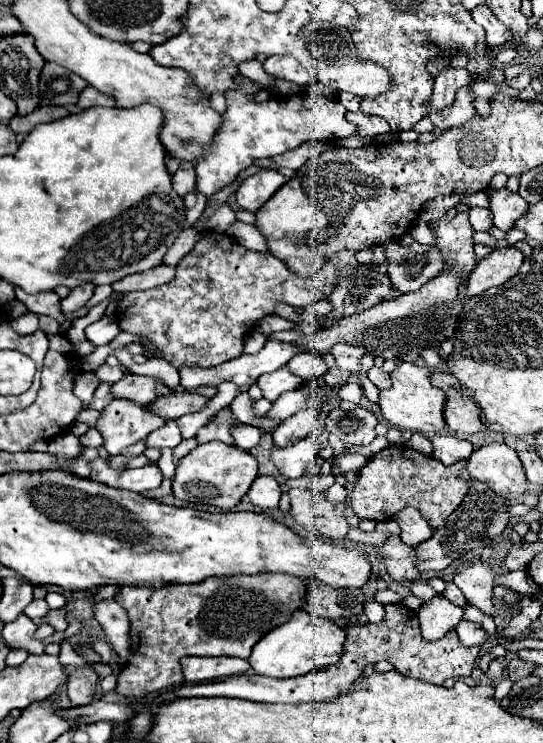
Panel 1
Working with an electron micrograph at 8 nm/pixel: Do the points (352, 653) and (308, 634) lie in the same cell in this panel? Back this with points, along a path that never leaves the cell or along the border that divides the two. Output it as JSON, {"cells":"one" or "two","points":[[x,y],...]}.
{"cells":"two","points":[[251,673],[265,677],[286,679],[307,675],[311,671],[334,665],[339,662],[343,654],[343,645],[346,641],[344,629]]}

